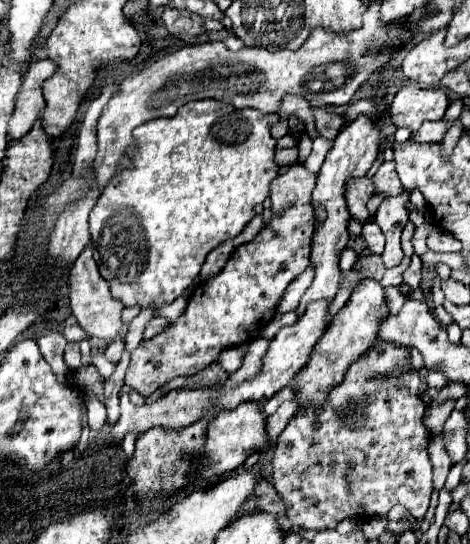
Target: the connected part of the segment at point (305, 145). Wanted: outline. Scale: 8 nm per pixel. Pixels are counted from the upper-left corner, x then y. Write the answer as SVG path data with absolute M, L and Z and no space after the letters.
M306 131L301 135L297 148L299 151L298 162L304 163L312 151L312 140Z

